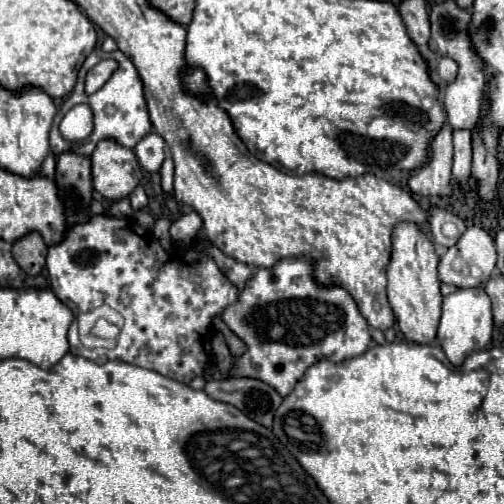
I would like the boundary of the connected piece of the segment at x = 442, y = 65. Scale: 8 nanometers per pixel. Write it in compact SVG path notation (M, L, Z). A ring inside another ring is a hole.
M441 58L437 64L437 74L441 76L441 80L453 82L453 78L457 76L457 62L453 62L451 58Z

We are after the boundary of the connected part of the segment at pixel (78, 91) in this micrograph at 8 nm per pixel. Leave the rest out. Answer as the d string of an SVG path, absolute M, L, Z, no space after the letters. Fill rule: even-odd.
M95 48L85 64L81 66L79 70L79 80L77 80L77 86L73 88L73 92L69 94L69 98L63 102L63 106L59 108L55 120L53 120L53 128L51 128L51 150L55 154L61 154L61 152L79 152L79 154L91 154L95 144L101 140L101 138L115 138L119 144L127 146L127 148L135 148L137 142L151 132L151 122L149 122L149 112L147 112L147 102L145 102L145 96L143 96L143 82L137 74L137 68L135 64L121 52L121 50L115 50L115 52L103 52L101 48ZM103 58L117 58L119 62L119 70L109 78L109 82L95 94L85 94L83 90L83 82L85 82L85 74L89 68L93 68L93 60L103 60ZM77 104L87 104L91 106L91 112L93 112L93 132L89 134L89 138L85 142L69 142L61 136L59 132L59 122L61 118L67 114L67 110L71 106L77 106Z

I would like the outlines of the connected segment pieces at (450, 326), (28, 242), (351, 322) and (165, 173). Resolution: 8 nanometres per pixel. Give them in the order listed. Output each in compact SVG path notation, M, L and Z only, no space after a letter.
M465 288L443 298L443 314L437 330L437 342L445 350L449 362L457 368L463 366L465 358L477 350L485 350L491 342L493 332L493 316L491 316L491 300L481 288Z
M37 232L27 234L25 238L13 244L13 258L21 266L21 270L29 276L39 276L43 272L45 254L47 254L47 244Z
M279 260L271 270L257 270L253 278L247 282L245 290L239 292L237 304L229 306L225 310L223 320L225 324L247 344L247 352L237 358L235 370L231 370L231 376L249 376L263 380L271 384L281 396L287 396L293 392L297 382L303 378L305 370L313 366L315 362L327 358L327 360L347 360L361 356L369 344L371 344L371 334L367 332L369 326L365 318L361 316L355 300L349 296L347 290L343 288L321 288L311 282L311 262L309 260Z
M166 158L159 171L161 176L161 187L165 193L172 193L174 180L174 164L171 158Z

